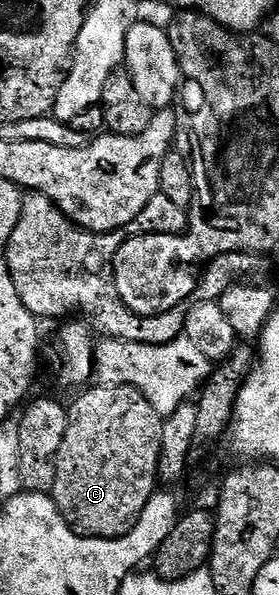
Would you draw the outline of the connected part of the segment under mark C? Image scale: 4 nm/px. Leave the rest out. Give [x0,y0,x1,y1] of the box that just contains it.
[51,383,163,539]

